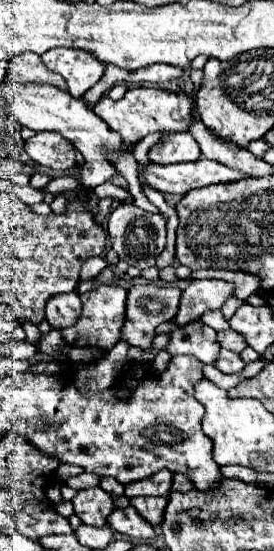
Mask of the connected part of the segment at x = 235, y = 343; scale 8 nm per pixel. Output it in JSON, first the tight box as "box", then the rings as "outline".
{"box":[217,328,247,352],"outline":[[[227,328],[227,330],[217,332],[217,342],[221,344],[221,348],[233,350],[233,352],[243,352],[247,348],[245,338],[239,332],[235,332],[233,328]]]}

